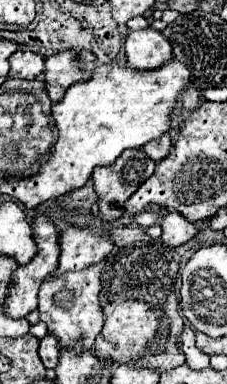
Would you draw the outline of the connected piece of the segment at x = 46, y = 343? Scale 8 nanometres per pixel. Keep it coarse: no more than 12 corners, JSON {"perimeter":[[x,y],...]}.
{"perimeter":[[52,334],[40,340],[42,364],[56,368],[60,356],[58,340]]}

